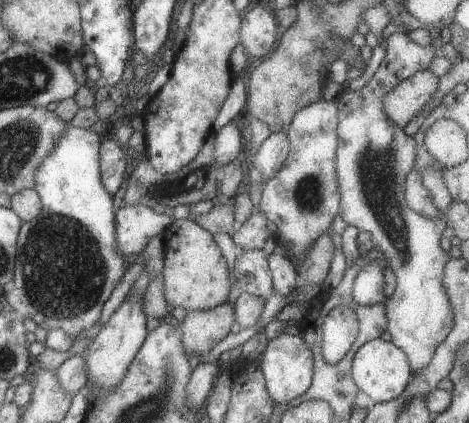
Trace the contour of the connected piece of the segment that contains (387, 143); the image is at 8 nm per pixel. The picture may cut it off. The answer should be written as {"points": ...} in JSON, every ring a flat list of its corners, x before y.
{"points":[[395,29,385,44,384,57,369,81,359,90,344,88,335,96,338,112,335,162,340,192,338,216,346,225,369,234,370,246,386,258,395,275,394,291,383,302,386,330,390,341,405,354,413,376,429,364,436,346,453,326,453,311,442,285,443,269,451,257,439,245,441,232,447,226,445,212,453,200,440,171,426,167,422,169,422,185,429,191,440,214,435,220,428,219,408,207,406,185,416,157,416,142,385,114,382,97,401,80,427,69,431,60,441,57,442,52,432,45,419,46,400,29]]}

